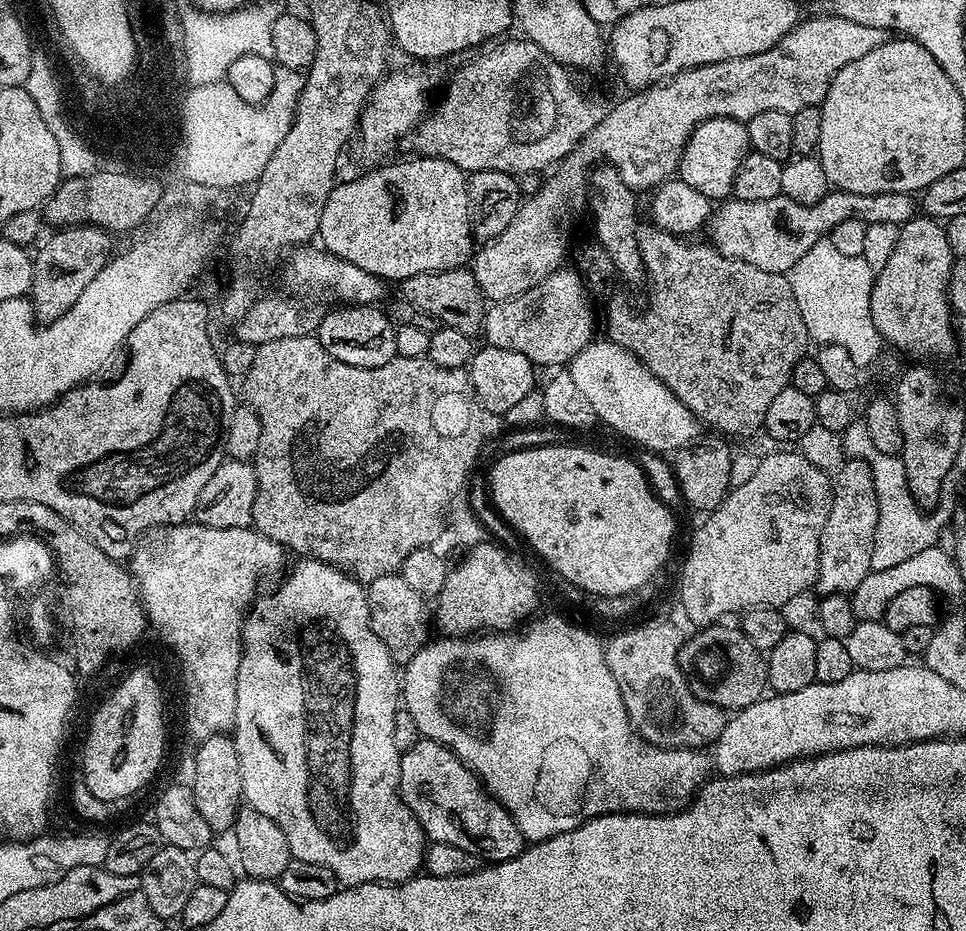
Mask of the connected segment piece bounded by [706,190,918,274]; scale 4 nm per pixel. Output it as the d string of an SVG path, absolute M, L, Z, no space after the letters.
M830 190L818 202L803 204L783 194L765 198L762 202L742 202L729 198L711 213L707 220L707 239L723 256L738 258L758 266L758 270L770 270L770 274L785 274L802 259L820 239L827 237L841 222L861 220L864 224L894 222L905 224L917 215L918 204L909 193L850 194Z

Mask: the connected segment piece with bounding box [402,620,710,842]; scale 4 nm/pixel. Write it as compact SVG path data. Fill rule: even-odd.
M544 620L544 624L536 624L536 632L528 632L528 636L506 631L477 634L471 638L444 636L439 639L425 644L412 660L407 661L405 668L408 669L402 672L403 707L414 718L414 726L418 726L421 737L449 748L460 761L468 765L475 776L480 777L488 793L500 801L501 806L512 816L518 830L522 830L525 841L548 840L552 836L574 830L588 820L610 816L614 812L640 812L643 816L666 816L679 812L692 803L700 791L700 785L709 779L707 751L699 748L660 748L637 734L636 727L628 721L618 681L608 680L608 668L604 668L604 660L600 660L600 648L596 648L596 640L592 640L592 636L584 636L584 632L576 632L576 628L560 624L560 620Z

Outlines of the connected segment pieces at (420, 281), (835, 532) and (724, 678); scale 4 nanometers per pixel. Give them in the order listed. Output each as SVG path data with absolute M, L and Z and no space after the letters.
M461 266L441 272L414 274L410 278L399 281L398 288L402 299L413 303L418 310L440 319L443 327L457 328L471 337L475 337L483 329L486 297L471 267Z
M851 458L843 461L840 473L832 480L832 505L830 514L826 518L826 526L822 526L820 539L820 561L816 575L815 591L820 591L824 596L836 593L850 594L872 571L870 554L874 550L874 530L878 530L878 494L876 493L876 479L870 466L864 460Z
M717 622L701 627L697 631L700 633L684 644L682 656L686 661L688 683L692 685L697 698L735 714L765 695L768 688L768 662L765 653L750 646L750 638L746 638L739 627L727 628L726 625Z

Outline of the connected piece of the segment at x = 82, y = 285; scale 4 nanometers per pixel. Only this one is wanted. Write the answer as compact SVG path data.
M80 224L77 228L64 228L53 233L48 241L45 239L35 249L37 252L34 252L32 261L34 278L30 303L32 315L41 325L51 324L59 316L66 314L66 310L70 310L70 306L74 306L74 302L82 298L82 290L86 290L86 286L90 286L94 278L98 278L98 274L108 265L113 255L113 233L102 228Z

